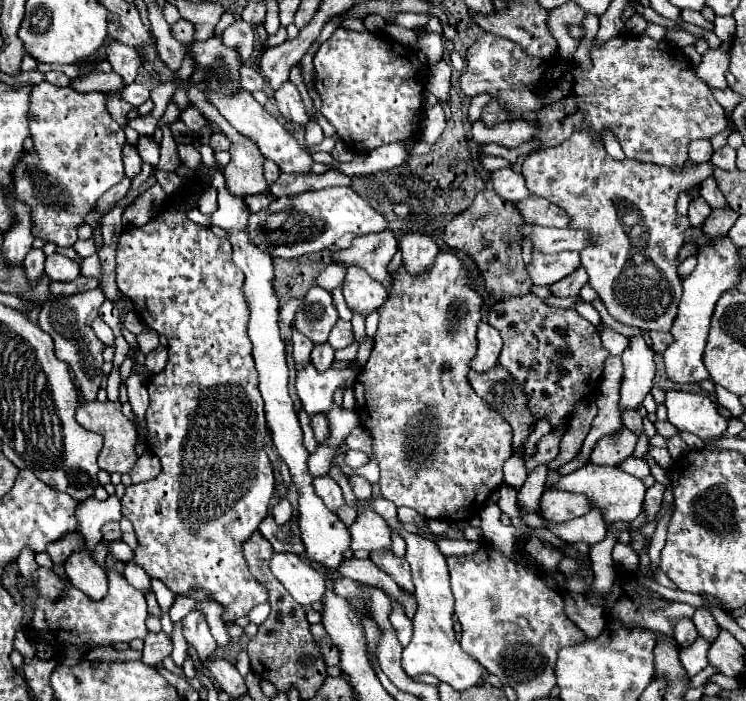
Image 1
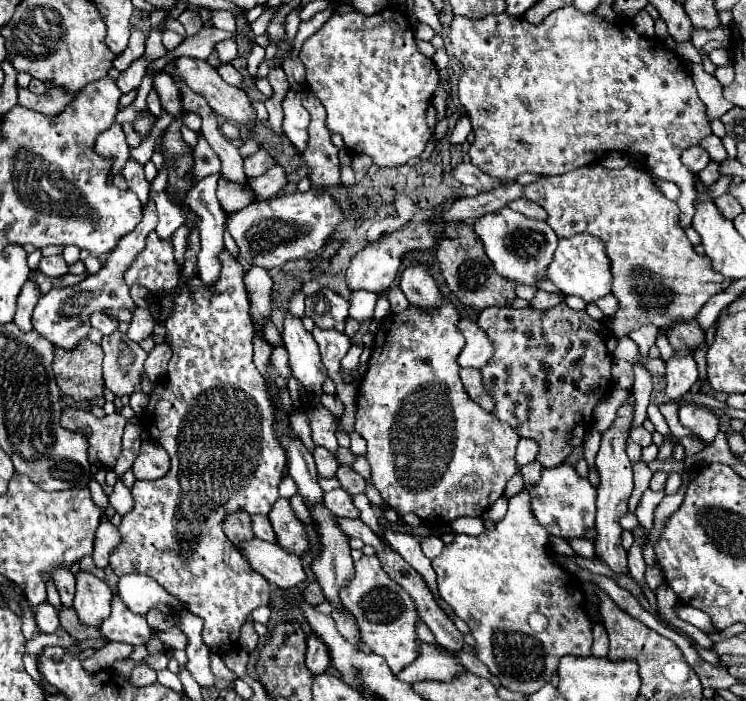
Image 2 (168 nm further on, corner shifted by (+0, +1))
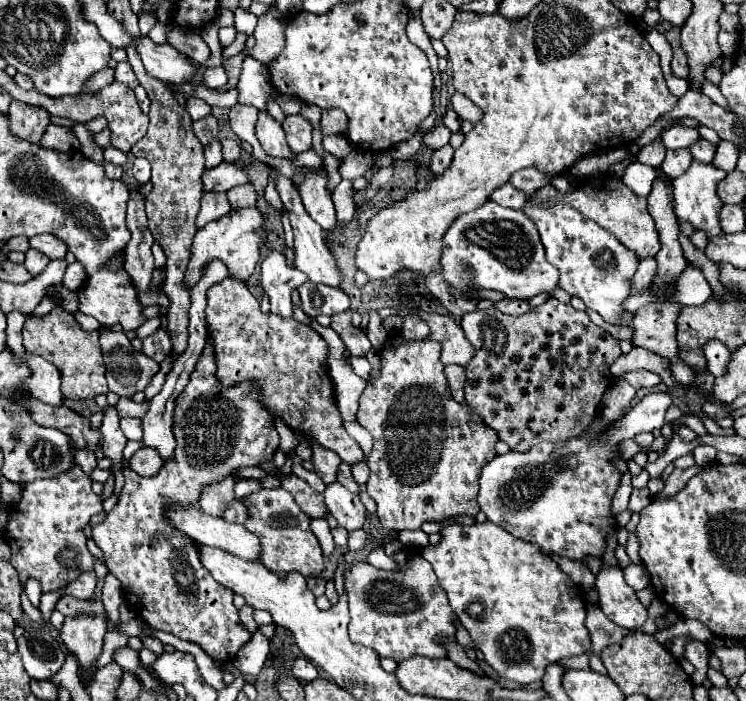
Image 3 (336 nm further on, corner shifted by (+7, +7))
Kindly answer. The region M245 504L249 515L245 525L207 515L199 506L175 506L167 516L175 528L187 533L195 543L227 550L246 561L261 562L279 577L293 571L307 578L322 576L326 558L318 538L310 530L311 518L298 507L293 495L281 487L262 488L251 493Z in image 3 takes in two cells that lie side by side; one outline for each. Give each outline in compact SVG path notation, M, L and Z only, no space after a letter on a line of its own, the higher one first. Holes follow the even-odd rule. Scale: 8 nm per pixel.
M269 488L251 493L247 499L248 519L246 529L250 530L261 543L260 562L279 577L296 571L303 577L322 576L326 558L320 542L310 530L311 518L298 507L295 498L286 489Z
M175 506L169 509L167 516L169 516L175 528L187 533L187 536L191 537L195 543L227 550L228 553L246 559L246 561L260 562L260 540L254 533L246 529L245 525L230 523L229 521L223 520L223 518L207 515L199 506Z

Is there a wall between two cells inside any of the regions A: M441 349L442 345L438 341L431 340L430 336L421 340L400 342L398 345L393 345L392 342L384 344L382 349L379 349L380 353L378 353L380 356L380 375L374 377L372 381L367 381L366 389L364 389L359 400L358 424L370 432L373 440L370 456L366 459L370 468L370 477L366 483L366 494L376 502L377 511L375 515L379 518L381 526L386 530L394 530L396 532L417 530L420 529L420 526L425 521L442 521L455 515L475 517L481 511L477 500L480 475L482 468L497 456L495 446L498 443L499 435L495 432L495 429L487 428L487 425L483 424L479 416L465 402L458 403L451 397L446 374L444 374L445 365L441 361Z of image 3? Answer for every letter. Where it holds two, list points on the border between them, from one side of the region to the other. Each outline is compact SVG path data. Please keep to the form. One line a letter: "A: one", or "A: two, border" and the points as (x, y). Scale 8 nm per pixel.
A: one

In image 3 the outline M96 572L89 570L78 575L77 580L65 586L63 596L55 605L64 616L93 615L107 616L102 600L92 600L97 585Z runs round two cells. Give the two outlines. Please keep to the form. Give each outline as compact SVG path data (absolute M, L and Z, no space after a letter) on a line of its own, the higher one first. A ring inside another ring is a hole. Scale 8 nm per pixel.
M89 570L78 575L77 580L65 586L64 594L70 594L78 600L91 600L97 585L96 572Z
M63 594L57 601L55 609L64 616L107 616L102 600L78 600L70 594Z

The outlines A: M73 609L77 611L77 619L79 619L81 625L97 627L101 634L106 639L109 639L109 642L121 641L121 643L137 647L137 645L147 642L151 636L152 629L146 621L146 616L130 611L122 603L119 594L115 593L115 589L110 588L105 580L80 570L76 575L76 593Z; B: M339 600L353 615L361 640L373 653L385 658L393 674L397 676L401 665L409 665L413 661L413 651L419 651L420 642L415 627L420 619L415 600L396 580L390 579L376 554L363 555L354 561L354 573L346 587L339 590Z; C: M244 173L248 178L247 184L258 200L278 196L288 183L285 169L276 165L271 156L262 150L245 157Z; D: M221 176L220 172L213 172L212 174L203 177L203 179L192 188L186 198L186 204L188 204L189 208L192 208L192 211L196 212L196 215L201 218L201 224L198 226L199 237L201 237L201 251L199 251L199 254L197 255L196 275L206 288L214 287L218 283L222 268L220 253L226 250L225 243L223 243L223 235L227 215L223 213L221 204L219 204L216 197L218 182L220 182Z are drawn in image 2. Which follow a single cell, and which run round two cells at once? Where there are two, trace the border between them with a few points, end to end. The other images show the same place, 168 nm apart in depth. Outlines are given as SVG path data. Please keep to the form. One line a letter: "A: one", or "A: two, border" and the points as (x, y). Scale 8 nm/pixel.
A: two, border (115, 593), (111, 600), (110, 614), (100, 624), (100, 629)
B: one
C: two, border (275, 165), (270, 166), (258, 175), (248, 178)
D: one

